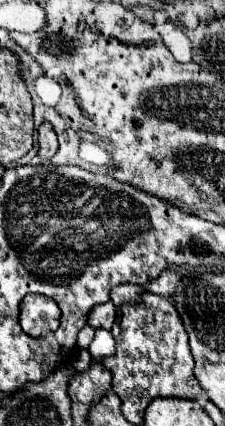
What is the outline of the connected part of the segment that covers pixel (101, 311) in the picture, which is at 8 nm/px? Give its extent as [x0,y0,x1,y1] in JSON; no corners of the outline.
[87,301,115,329]

